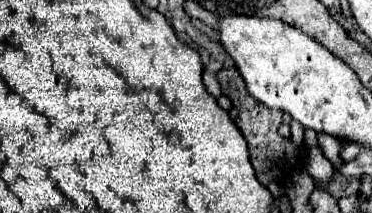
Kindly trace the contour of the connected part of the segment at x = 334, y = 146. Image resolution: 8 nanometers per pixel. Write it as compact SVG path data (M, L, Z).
M319 135L319 147L323 151L323 155L339 169L343 165L343 159L341 159L341 143L329 135Z

